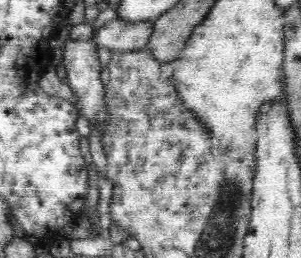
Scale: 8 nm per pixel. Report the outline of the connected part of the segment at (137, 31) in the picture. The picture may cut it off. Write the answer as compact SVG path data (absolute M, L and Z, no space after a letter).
M114 18L93 33L90 41L111 52L143 50L153 30L154 21L126 23Z

